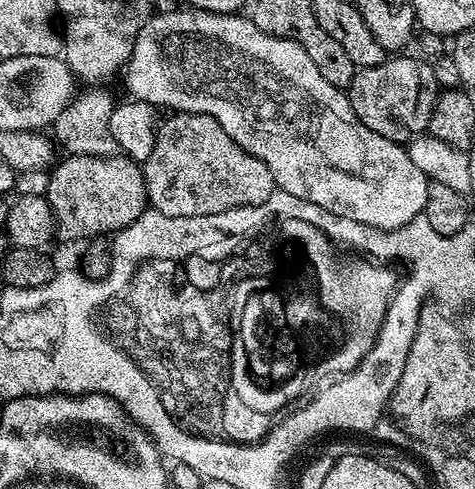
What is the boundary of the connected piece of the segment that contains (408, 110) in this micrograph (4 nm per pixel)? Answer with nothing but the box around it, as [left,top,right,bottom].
[347,56,439,144]

